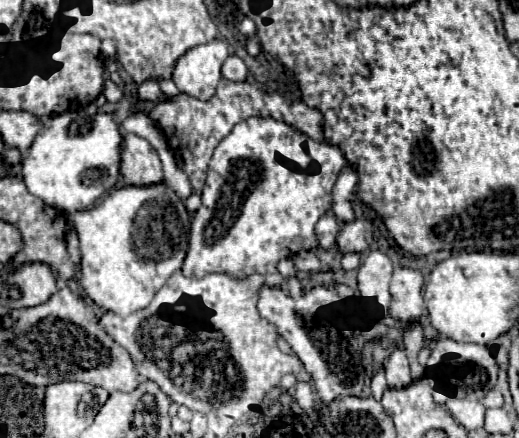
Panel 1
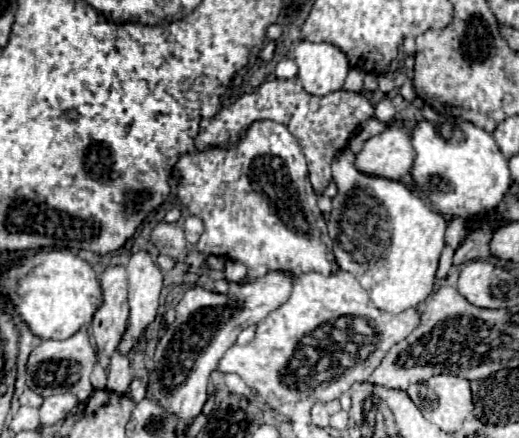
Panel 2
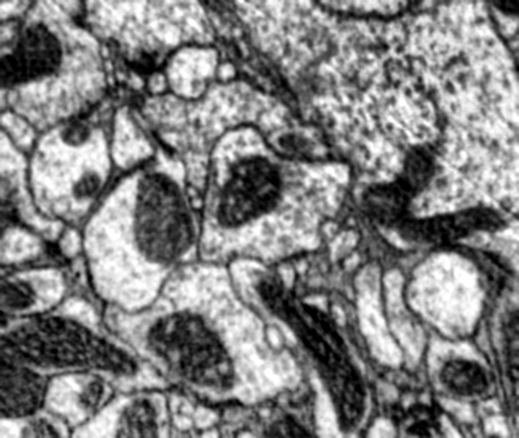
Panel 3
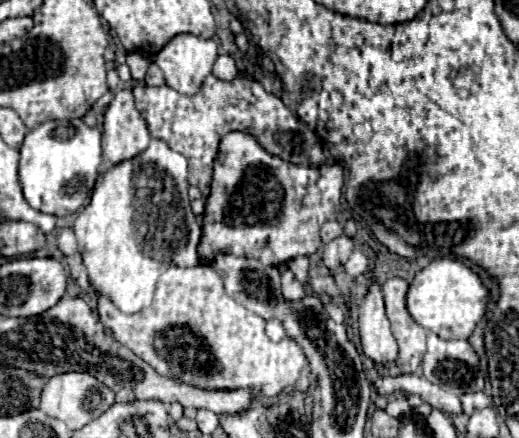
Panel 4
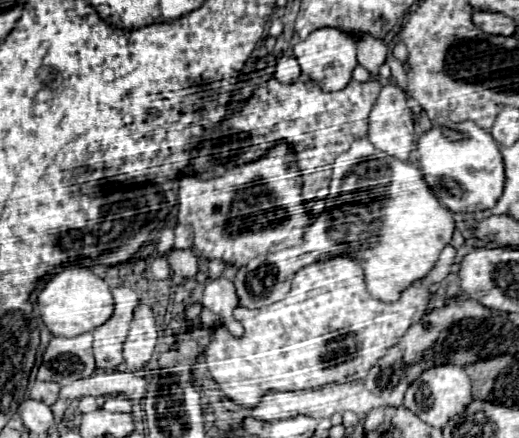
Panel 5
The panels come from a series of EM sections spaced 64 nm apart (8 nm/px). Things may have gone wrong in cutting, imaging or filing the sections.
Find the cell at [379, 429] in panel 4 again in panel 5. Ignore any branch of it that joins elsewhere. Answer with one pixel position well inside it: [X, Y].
[93, 428]

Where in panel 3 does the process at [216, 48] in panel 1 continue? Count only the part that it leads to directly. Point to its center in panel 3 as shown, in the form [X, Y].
[189, 70]

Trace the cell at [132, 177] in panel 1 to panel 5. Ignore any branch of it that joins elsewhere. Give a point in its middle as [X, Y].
[390, 126]

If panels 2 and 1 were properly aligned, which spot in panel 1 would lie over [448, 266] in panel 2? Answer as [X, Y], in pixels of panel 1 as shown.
[70, 266]

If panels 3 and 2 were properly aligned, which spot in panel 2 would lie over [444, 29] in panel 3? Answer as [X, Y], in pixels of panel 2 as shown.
[62, 36]

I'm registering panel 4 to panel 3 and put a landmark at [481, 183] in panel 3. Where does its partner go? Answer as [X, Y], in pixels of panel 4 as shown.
[481, 181]

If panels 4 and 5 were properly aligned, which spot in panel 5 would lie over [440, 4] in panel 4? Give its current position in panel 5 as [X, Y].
[76, 2]

